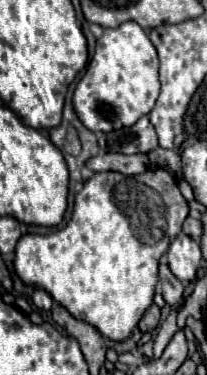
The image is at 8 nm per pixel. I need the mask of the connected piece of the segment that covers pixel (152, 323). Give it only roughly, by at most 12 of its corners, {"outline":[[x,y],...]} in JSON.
{"outline":[[151,304],[139,322],[141,332],[159,326],[161,308]]}

